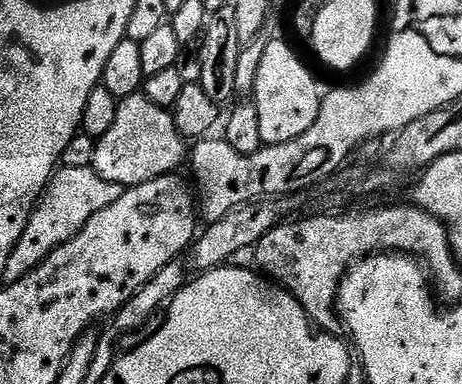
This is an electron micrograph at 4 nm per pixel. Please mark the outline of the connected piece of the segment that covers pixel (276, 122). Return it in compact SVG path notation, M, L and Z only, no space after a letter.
M280 37L269 38L266 45L266 53L262 56L262 65L258 65L258 77L254 88L254 102L258 109L258 129L262 129L262 141L265 145L274 143L288 143L291 139L302 137L310 125L318 117L322 90L316 84L314 76L308 72L308 67L292 52L292 47L288 43L283 43Z

